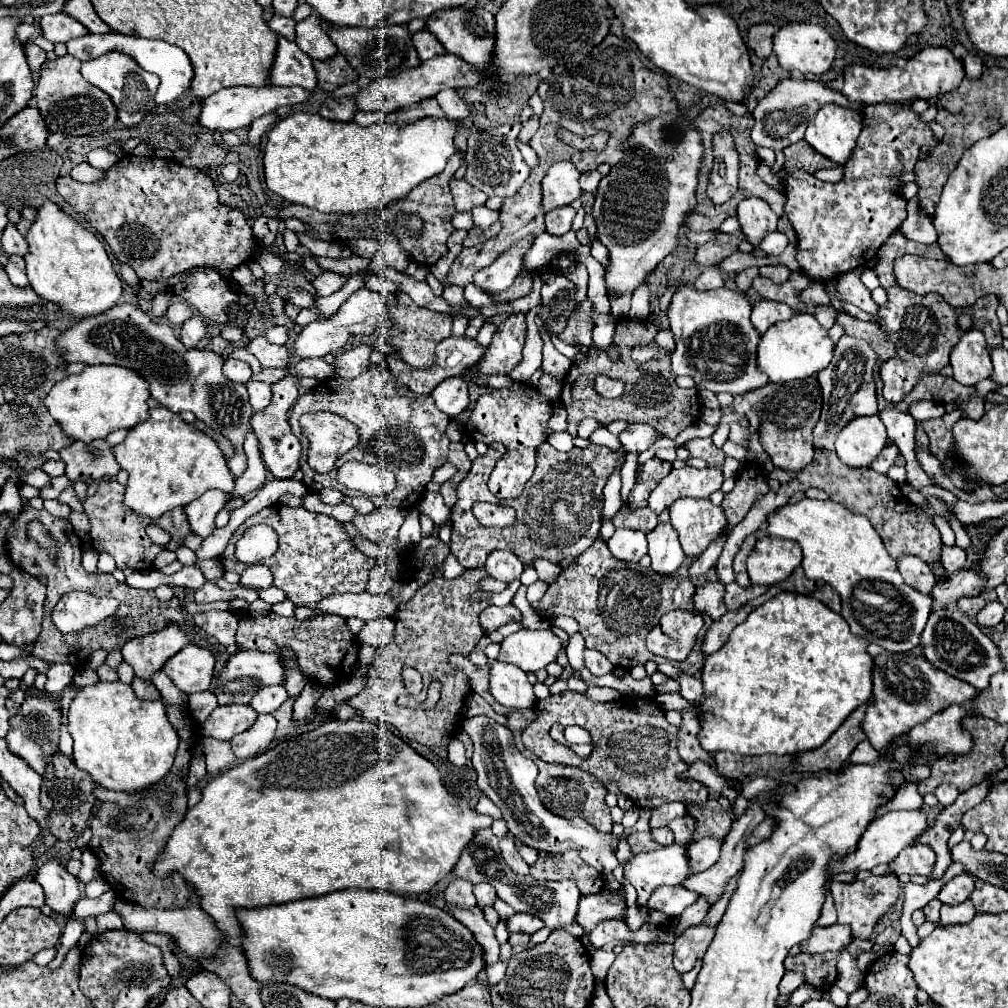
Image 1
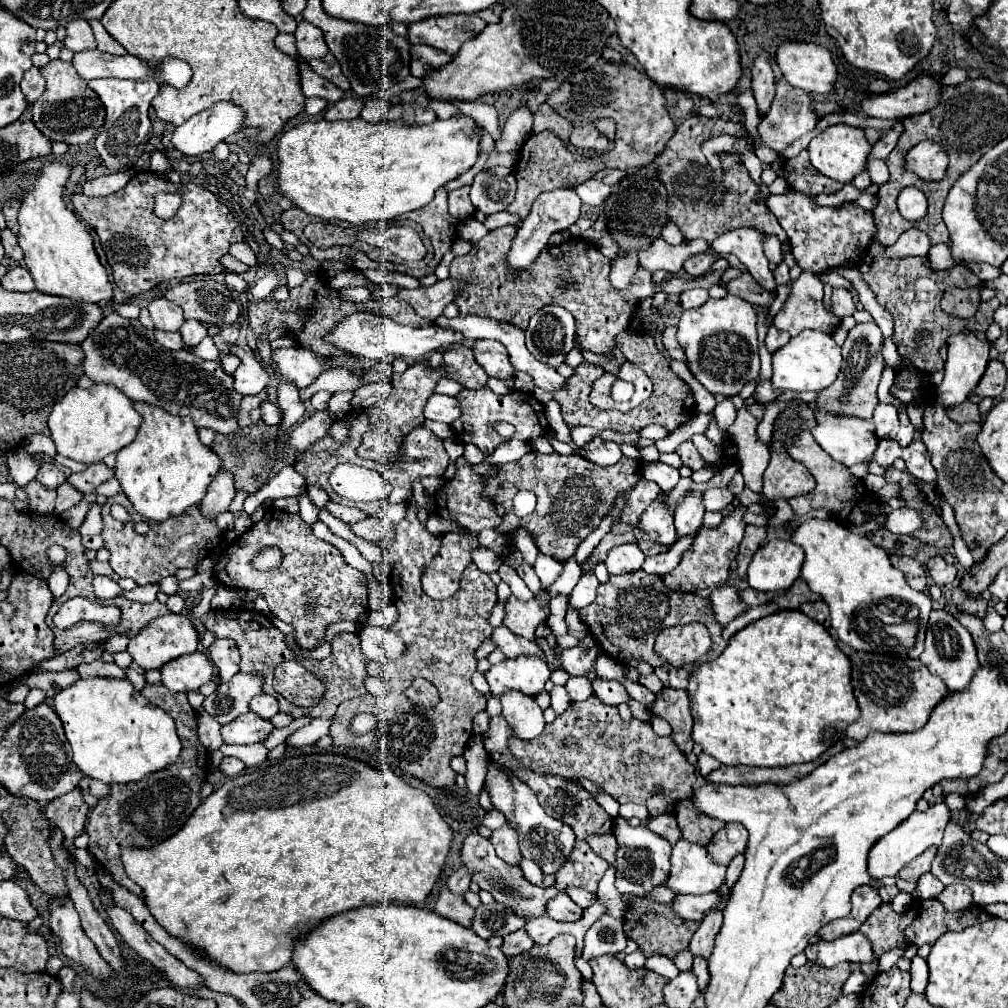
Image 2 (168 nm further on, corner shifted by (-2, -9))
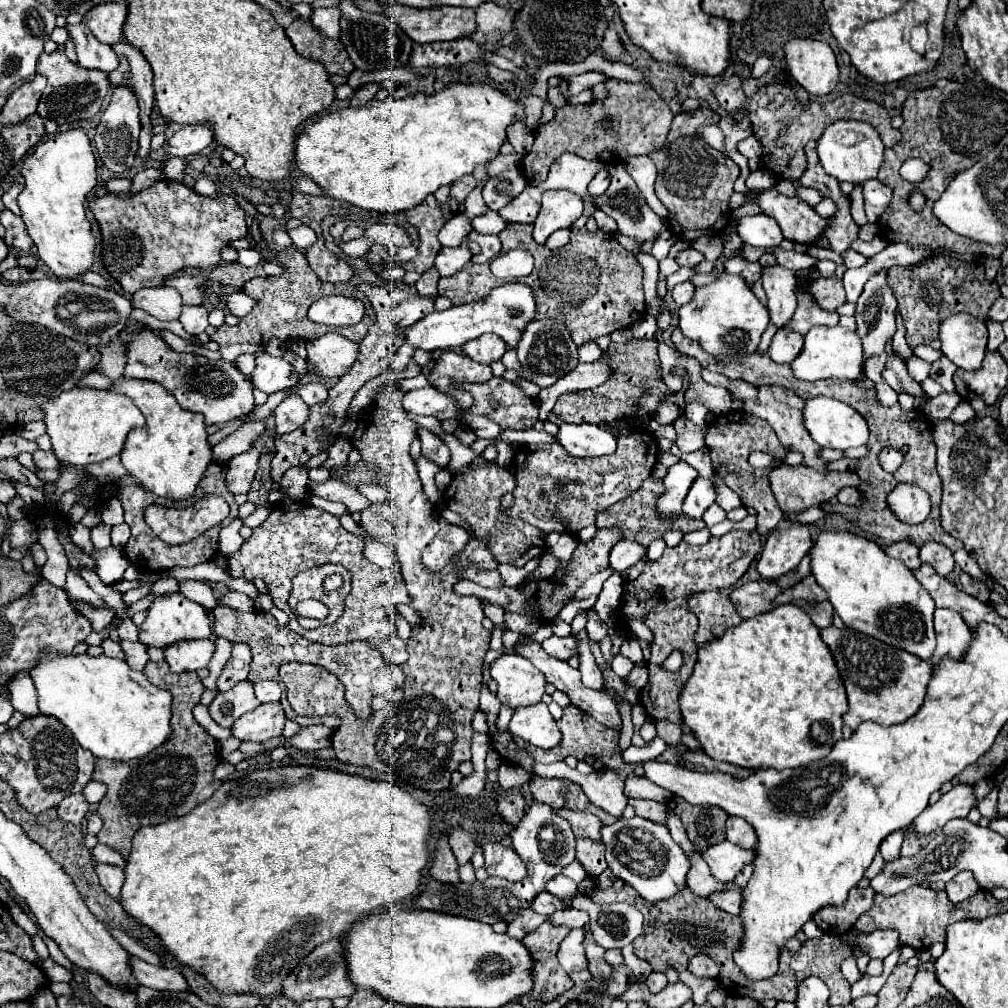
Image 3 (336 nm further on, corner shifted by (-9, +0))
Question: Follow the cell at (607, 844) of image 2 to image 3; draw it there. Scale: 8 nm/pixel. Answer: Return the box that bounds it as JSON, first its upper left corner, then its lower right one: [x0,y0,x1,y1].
[554,809,600,841]

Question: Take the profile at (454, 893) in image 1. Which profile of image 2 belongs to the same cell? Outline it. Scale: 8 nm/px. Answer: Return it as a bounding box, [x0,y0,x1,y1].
[447,868,471,896]

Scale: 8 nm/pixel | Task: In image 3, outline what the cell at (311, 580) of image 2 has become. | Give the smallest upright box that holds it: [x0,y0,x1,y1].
[228,503,396,649]

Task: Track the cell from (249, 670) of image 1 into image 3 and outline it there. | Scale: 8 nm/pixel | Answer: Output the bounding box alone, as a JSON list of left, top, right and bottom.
[208,681,260,729]

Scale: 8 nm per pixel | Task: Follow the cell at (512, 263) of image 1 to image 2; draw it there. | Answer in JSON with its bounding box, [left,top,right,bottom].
[507,188,581,272]

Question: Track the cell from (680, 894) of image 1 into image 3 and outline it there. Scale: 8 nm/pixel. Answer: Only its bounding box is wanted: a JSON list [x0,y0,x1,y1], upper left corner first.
[710,891,742,915]

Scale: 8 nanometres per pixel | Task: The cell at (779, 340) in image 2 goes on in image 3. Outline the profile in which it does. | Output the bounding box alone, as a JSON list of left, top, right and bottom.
[768,329,804,363]

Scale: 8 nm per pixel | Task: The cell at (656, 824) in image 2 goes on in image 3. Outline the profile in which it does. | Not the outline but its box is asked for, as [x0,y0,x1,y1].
[628,799,666,823]

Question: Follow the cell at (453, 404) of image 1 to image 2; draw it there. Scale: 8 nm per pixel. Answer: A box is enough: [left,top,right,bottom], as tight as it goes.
[423,394,461,424]

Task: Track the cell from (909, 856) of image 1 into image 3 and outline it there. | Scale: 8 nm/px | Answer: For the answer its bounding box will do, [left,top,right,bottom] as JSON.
[902,825,922,857]

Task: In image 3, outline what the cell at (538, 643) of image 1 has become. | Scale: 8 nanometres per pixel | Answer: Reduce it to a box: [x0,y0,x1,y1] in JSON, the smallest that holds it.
[490,655,546,709]

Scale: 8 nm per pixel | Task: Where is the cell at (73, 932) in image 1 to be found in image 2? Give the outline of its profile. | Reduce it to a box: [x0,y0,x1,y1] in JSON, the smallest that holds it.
[59,964,75,990]

